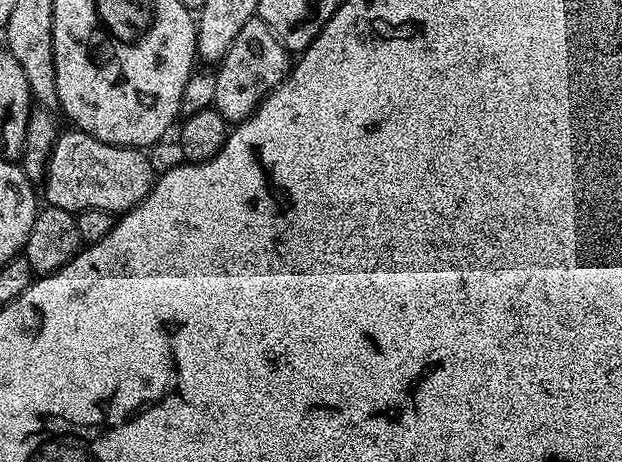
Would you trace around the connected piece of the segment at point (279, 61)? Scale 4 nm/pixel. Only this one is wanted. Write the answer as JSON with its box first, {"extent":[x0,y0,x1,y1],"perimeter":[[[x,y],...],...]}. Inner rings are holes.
{"extent":[213,19,289,123],"perimeter":[[[253,19],[237,31],[237,39],[229,47],[223,60],[218,62],[215,78],[217,91],[213,108],[220,113],[228,123],[246,121],[255,108],[272,93],[289,72],[289,54],[286,47],[278,41],[265,27],[265,23]]]}

